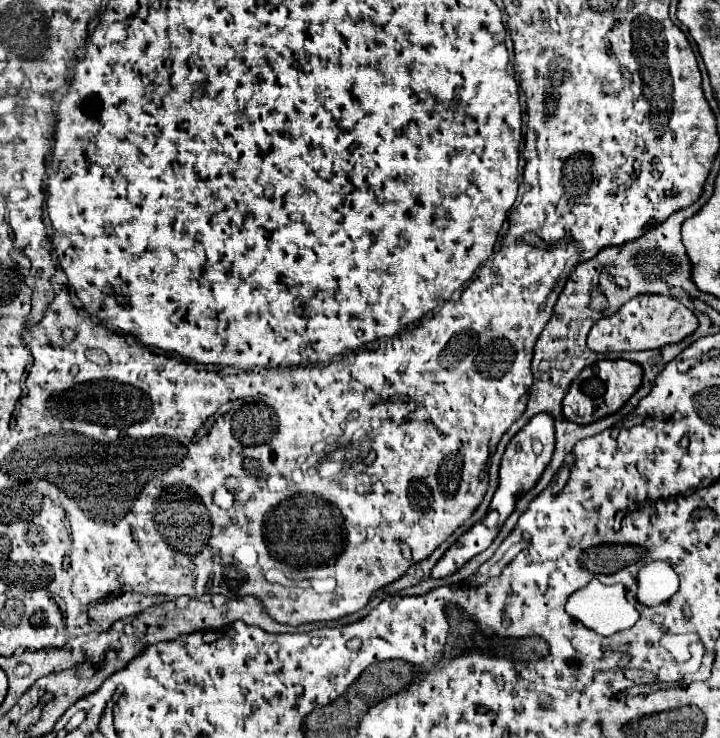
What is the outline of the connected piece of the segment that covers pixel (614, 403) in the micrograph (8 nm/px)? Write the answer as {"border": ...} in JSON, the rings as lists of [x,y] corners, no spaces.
{"border":[[[603,359],[603,361],[597,361],[595,365],[581,371],[581,375],[571,383],[569,393],[563,399],[563,413],[569,421],[585,425],[605,415],[611,415],[619,407],[623,407],[629,401],[629,397],[637,391],[637,387],[641,385],[643,371],[639,363],[625,361],[625,359],[617,359],[617,361]]]}

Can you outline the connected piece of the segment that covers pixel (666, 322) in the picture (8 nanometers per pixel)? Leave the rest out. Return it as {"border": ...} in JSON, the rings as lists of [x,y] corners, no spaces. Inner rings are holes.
{"border":[[[639,295],[625,303],[615,315],[609,319],[601,319],[591,327],[587,345],[595,353],[607,351],[647,351],[665,347],[669,343],[677,343],[691,335],[697,329],[697,317],[685,309],[679,301],[665,295]]]}

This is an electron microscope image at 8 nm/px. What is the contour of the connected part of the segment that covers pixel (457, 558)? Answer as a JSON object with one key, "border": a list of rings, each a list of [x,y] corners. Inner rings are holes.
{"border":[[[455,543],[455,545],[451,545],[451,547],[447,549],[447,553],[437,561],[437,565],[435,565],[433,571],[431,571],[431,577],[439,579],[439,577],[445,577],[445,575],[451,575],[451,573],[455,573],[461,565],[463,565],[463,547],[457,547],[457,543]]]}

